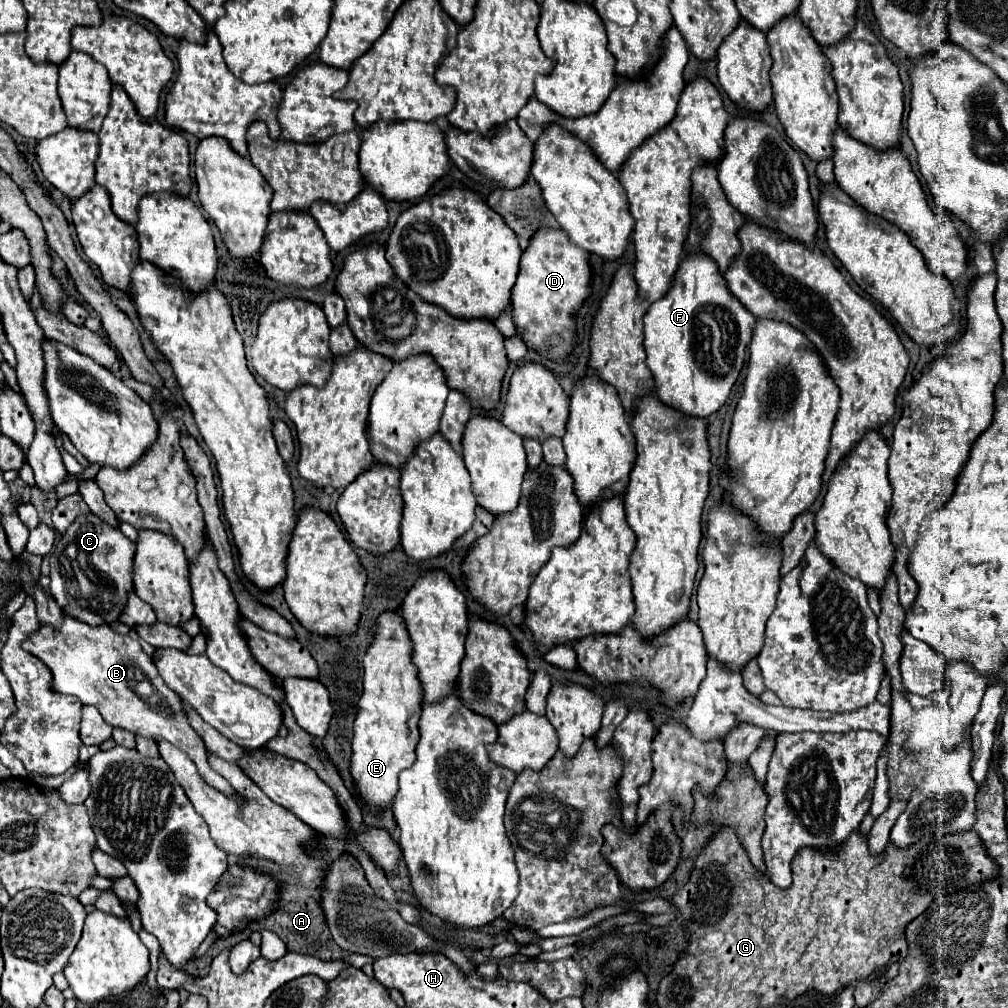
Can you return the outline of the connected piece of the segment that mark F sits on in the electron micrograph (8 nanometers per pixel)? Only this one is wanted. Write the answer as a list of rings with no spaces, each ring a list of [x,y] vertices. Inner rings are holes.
[[[692,254],[690,258],[684,258],[674,276],[672,290],[662,300],[656,300],[644,316],[644,348],[646,364],[654,376],[654,396],[692,418],[708,418],[728,400],[730,390],[744,366],[746,346],[750,344],[756,324],[756,318],[740,304],[738,298],[732,296],[726,280],[716,270],[716,262],[712,262],[706,254]]]

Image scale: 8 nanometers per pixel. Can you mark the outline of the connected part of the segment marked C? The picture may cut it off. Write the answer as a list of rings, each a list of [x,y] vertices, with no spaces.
[[[80,514],[72,526],[60,536],[56,546],[50,552],[50,594],[56,598],[58,606],[64,610],[64,614],[86,622],[90,626],[100,624],[112,624],[118,620],[120,612],[126,606],[128,592],[132,590],[132,560],[134,560],[136,544],[128,540],[120,528],[106,524],[94,514]]]

